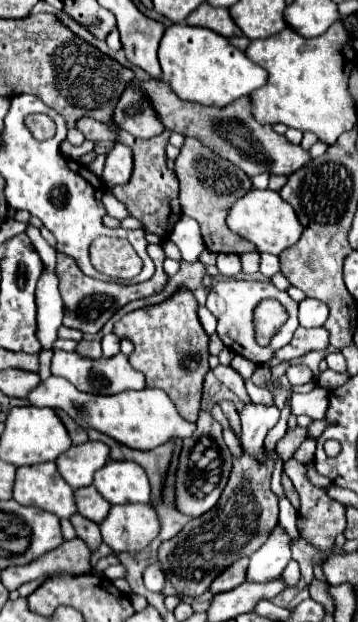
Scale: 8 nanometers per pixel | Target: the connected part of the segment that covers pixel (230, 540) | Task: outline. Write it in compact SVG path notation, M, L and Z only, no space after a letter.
M246 451L232 459L232 473L220 501L206 515L192 519L176 537L164 541L158 549L158 559L166 577L174 583L178 595L202 595L210 583L236 559L250 557L276 523L276 495L270 491L274 459L266 451L266 461L260 463Z

